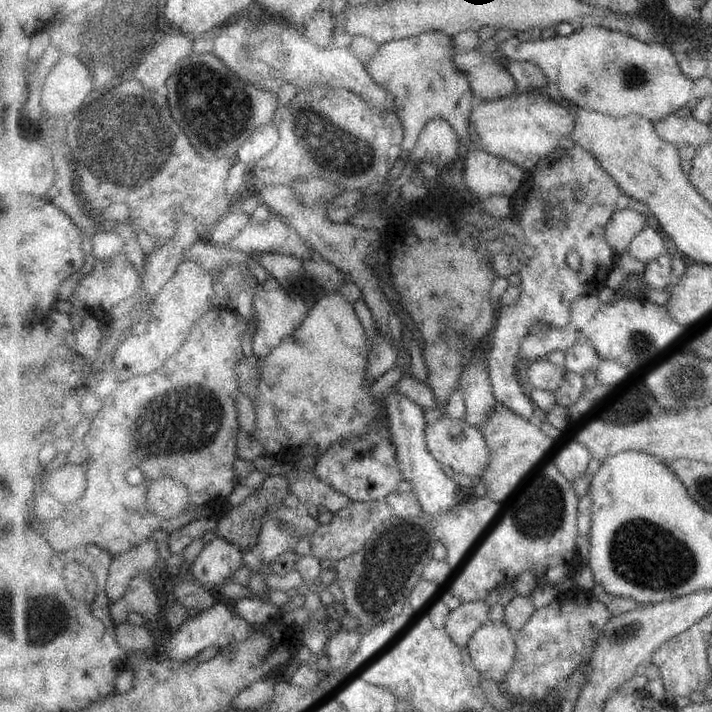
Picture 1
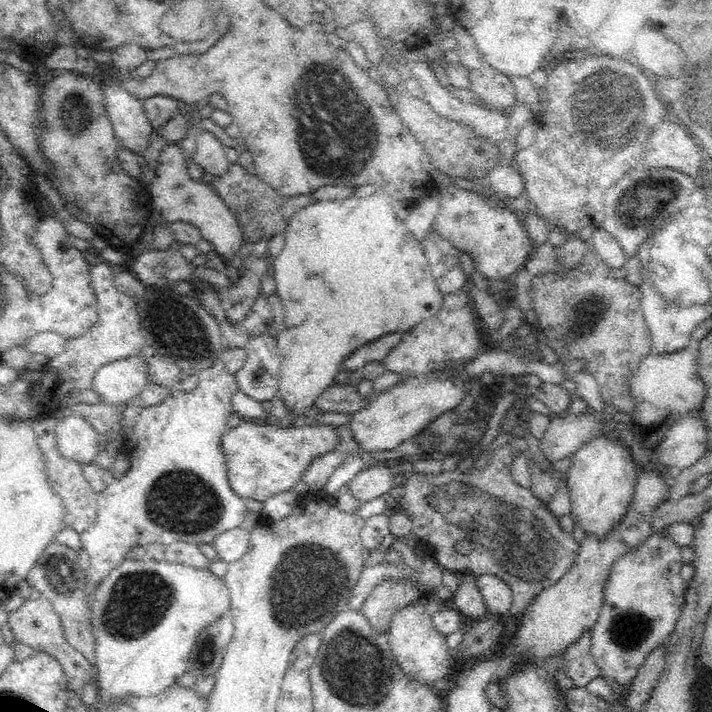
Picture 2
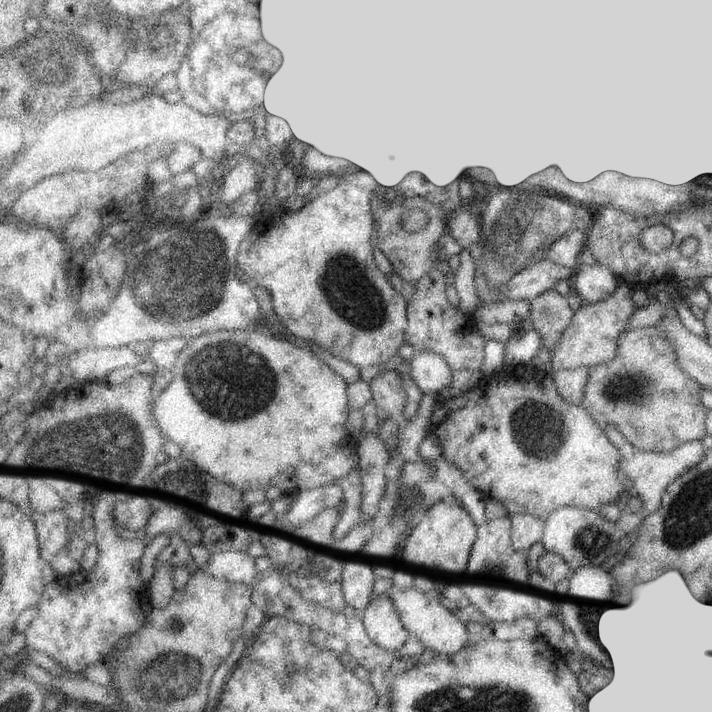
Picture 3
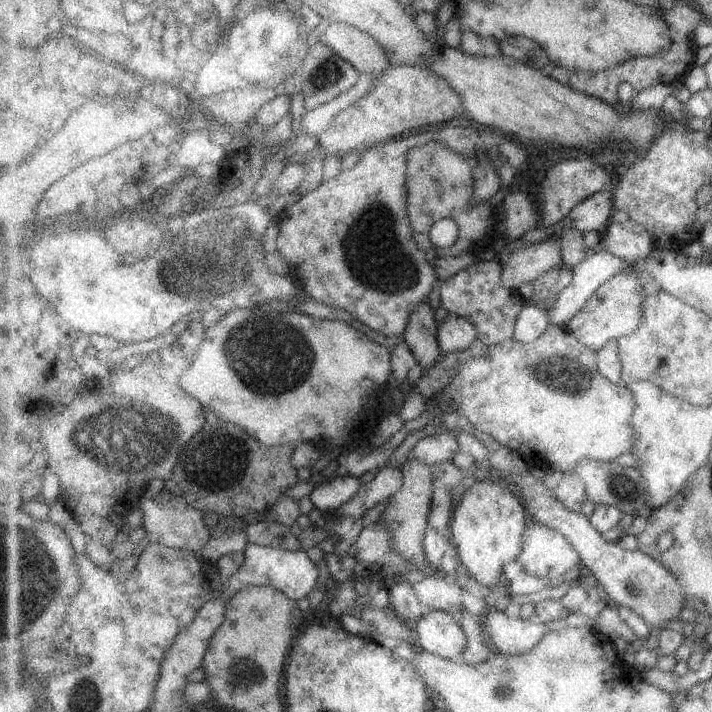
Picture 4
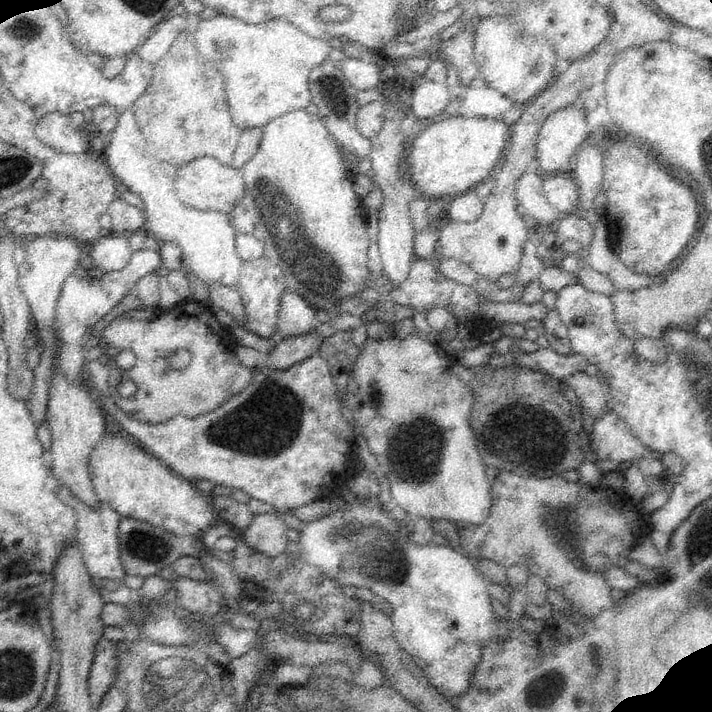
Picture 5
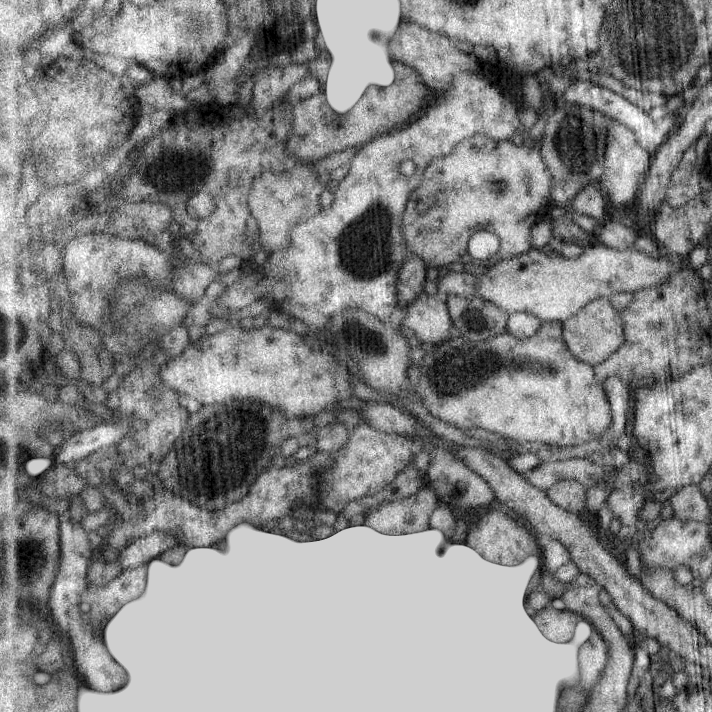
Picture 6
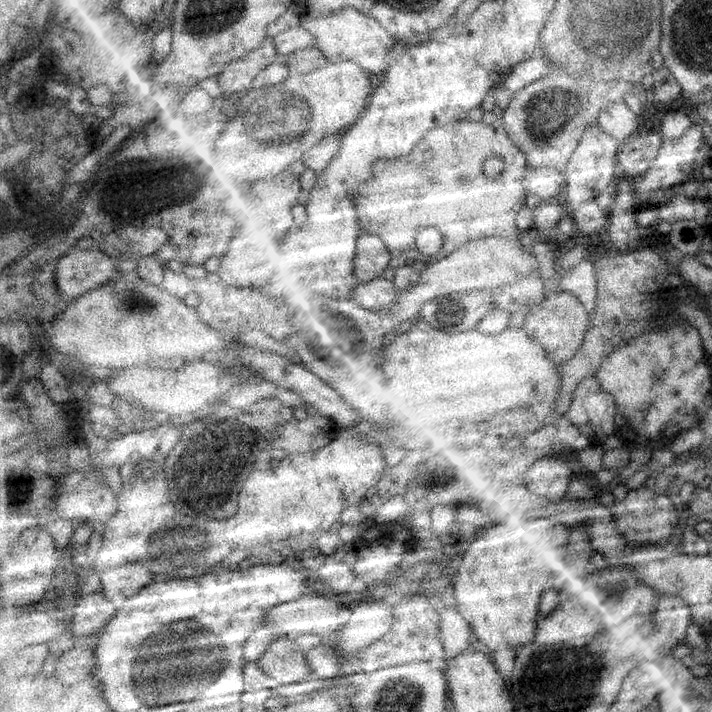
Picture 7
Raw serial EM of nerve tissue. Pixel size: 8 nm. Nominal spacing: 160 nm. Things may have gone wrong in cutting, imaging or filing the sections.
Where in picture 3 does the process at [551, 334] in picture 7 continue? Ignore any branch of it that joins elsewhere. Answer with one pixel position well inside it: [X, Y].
[592, 340]

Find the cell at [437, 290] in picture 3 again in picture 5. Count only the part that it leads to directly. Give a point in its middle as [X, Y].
[260, 283]

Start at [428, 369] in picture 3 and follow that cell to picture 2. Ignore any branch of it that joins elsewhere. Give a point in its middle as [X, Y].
[374, 481]

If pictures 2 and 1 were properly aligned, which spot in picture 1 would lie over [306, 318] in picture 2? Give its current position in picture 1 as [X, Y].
[361, 436]

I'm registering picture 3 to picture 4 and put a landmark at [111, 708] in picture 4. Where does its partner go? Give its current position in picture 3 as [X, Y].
[54, 703]

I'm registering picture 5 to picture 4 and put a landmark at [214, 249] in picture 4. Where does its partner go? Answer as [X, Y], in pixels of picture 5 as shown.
[352, 550]

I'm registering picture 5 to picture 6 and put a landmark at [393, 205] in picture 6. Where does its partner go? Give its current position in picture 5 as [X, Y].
[218, 423]

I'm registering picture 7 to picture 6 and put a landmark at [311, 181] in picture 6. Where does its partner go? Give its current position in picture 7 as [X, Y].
[274, 183]

